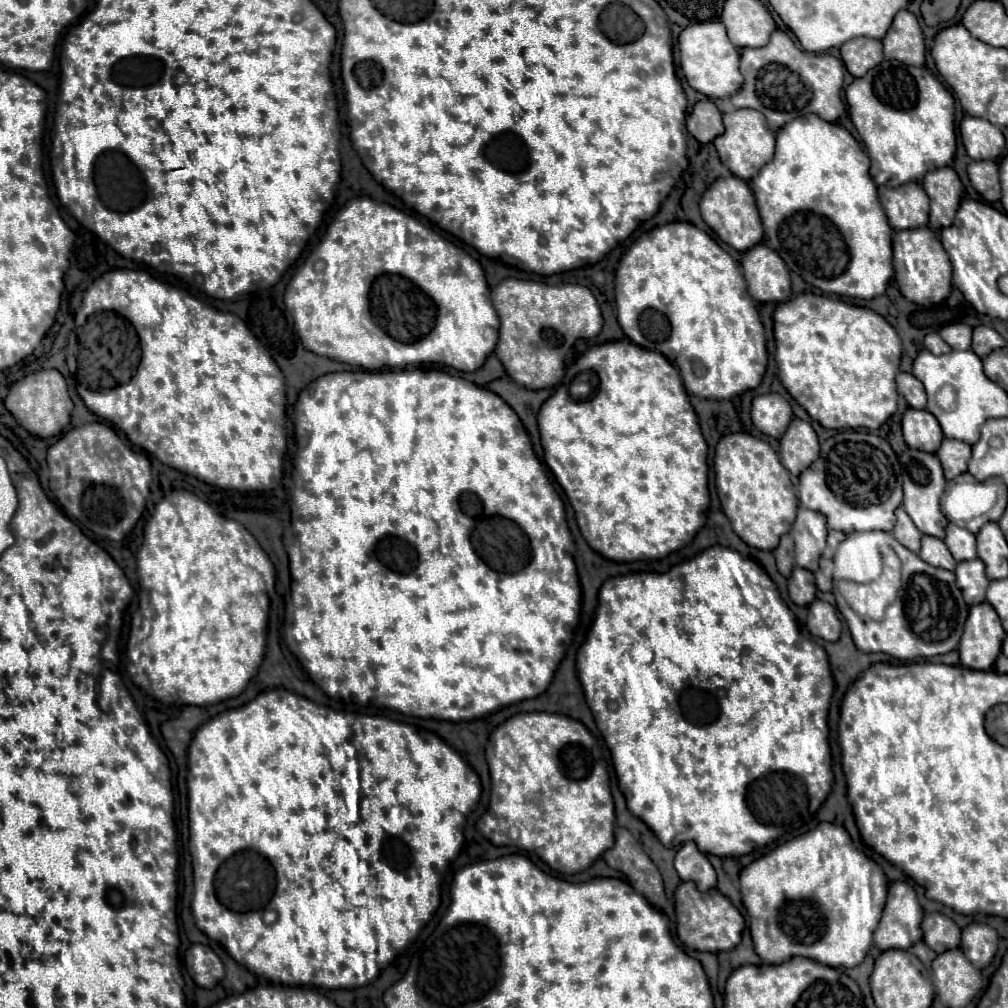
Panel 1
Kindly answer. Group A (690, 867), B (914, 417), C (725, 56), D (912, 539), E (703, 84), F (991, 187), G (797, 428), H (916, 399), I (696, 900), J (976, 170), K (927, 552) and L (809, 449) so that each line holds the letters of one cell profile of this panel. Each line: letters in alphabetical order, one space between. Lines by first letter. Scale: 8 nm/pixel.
A
B
C E
D
F J
G L
H
I
K

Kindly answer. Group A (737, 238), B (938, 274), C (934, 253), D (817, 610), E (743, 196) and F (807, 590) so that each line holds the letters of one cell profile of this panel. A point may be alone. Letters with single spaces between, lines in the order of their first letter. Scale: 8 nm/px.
A E
B C
D
F

